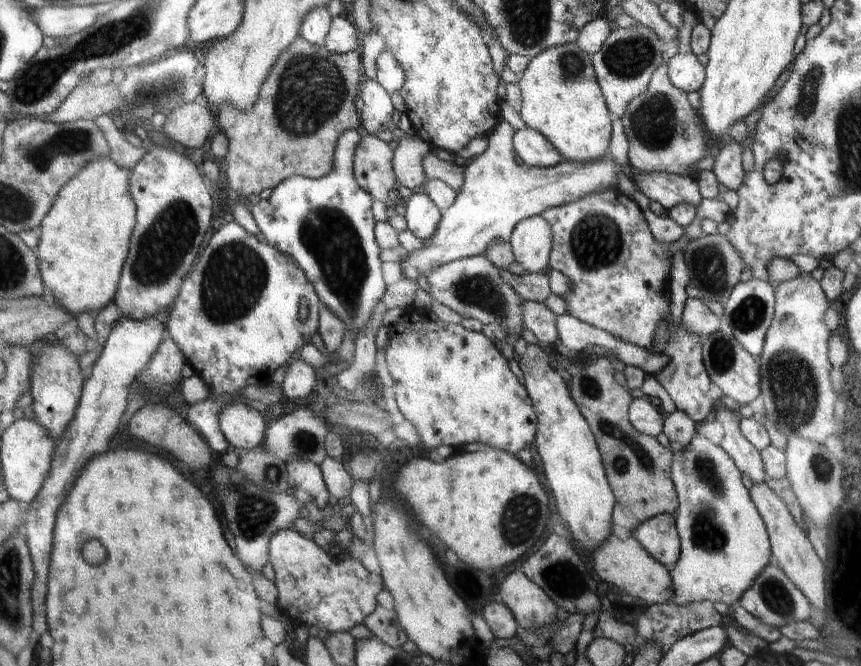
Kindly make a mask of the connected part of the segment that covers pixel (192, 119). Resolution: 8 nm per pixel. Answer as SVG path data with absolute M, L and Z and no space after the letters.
M199 102L184 104L176 112L169 114L162 122L168 138L190 148L202 148L208 144L212 130L218 125L218 115L210 105Z

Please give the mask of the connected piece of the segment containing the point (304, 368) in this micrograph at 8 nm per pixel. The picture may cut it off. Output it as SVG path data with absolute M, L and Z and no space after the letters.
M297 358L289 364L286 376L281 383L282 394L290 400L298 400L320 388L316 377L316 369L310 364Z

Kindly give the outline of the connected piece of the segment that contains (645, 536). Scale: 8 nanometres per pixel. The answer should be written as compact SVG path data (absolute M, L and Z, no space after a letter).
M668 513L645 520L636 527L636 530L632 530L627 535L634 538L638 544L643 545L643 548L647 549L652 557L655 557L669 570L679 562L680 542L676 536L674 518Z

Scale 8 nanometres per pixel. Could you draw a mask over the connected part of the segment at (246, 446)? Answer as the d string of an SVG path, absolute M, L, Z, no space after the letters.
M242 401L226 406L222 412L222 430L235 451L244 452L263 445L266 422L260 409Z

